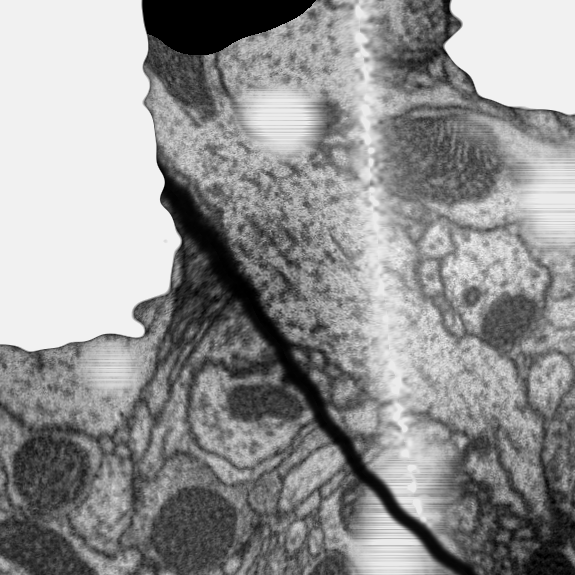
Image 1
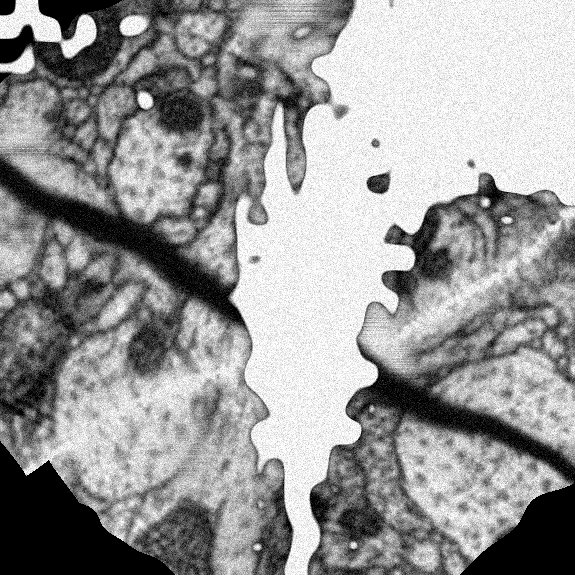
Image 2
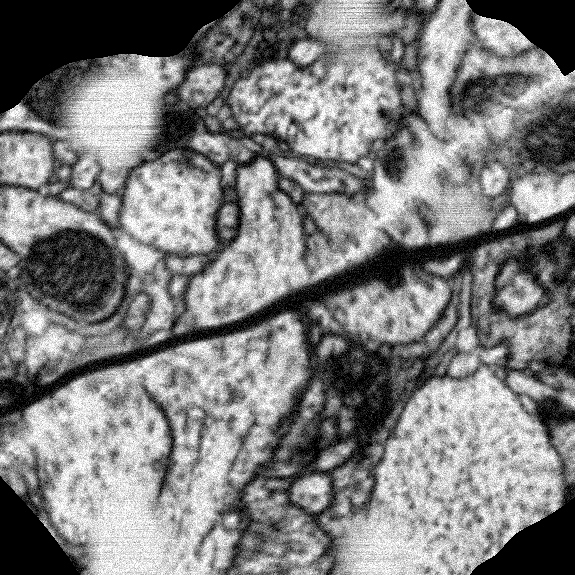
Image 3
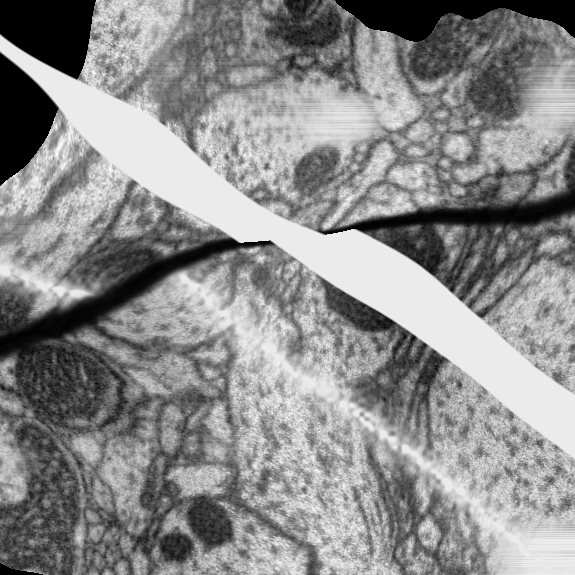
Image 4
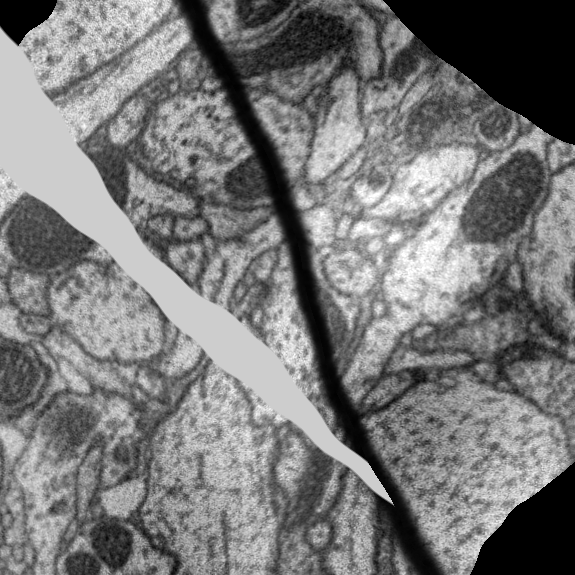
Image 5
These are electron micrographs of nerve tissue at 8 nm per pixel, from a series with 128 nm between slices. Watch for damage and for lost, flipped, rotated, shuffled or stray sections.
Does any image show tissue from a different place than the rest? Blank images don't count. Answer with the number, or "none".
none

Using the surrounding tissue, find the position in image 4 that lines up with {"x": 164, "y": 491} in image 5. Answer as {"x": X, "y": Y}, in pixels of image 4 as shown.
{"x": 264, "y": 472}

